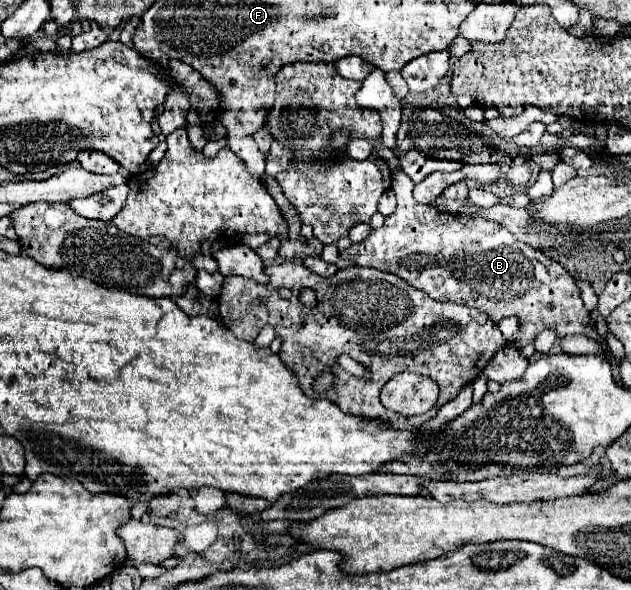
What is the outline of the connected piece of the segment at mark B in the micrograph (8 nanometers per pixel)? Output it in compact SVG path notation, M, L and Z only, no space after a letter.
M396 171L392 175L392 191L400 191L400 195L396 197L398 209L388 215L384 225L376 229L364 243L356 243L348 251L340 251L340 255L356 263L358 267L372 267L378 271L394 273L406 279L412 287L426 291L432 299L452 301L478 309L480 313L486 313L486 317L490 317L494 325L498 325L506 317L516 317L520 321L520 331L514 335L514 343L518 345L518 349L534 343L536 335L544 329L552 329L558 337L584 335L600 343L604 349L604 341L600 339L598 331L588 329L590 311L584 307L572 275L560 263L546 255L542 259L542 251L536 251L530 245L514 239L512 233L496 221L470 215L448 215L430 205L416 203L412 197L412 187L414 183L410 181L410 177L402 171Z

